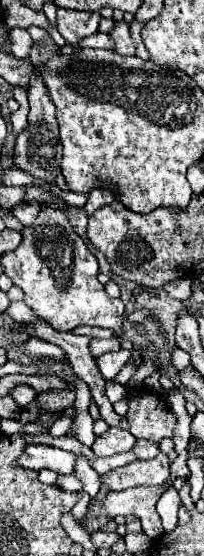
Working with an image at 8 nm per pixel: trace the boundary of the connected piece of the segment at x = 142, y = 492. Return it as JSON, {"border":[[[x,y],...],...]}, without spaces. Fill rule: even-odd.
{"border":[[[161,484],[161,486],[135,486],[135,488],[127,488],[125,492],[111,492],[103,504],[99,506],[91,506],[87,510],[87,518],[89,516],[137,516],[143,522],[143,532],[151,538],[151,540],[159,540],[163,536],[163,526],[161,526],[161,518],[155,510],[157,500],[161,498],[161,494],[169,488],[169,484]]]}

